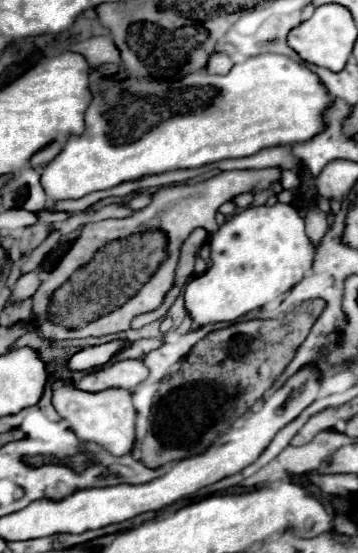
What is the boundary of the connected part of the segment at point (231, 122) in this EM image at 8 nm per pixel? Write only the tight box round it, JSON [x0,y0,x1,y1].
[41,54,333,200]

